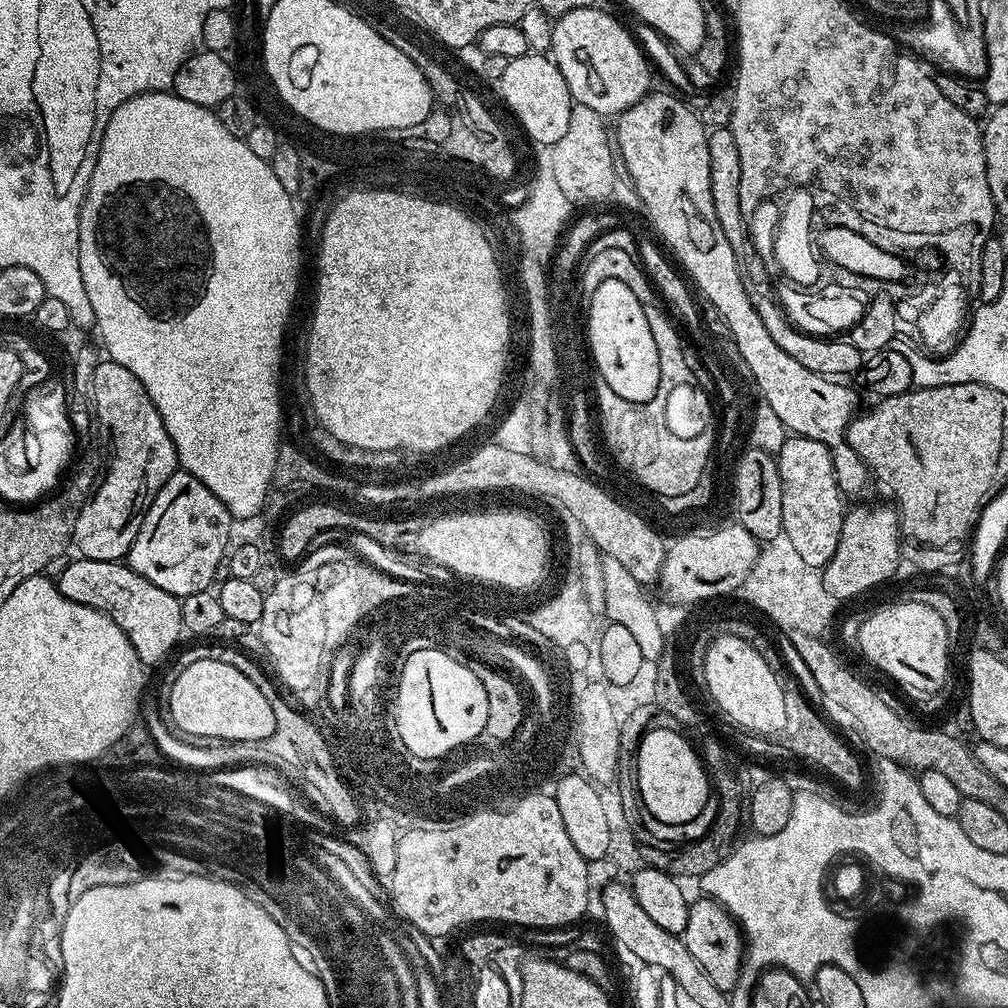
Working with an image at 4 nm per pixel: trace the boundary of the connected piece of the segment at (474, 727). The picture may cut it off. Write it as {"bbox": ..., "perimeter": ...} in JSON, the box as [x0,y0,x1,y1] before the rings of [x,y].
{"bbox":[398,652,486,762],"perimeter":[[[420,652],[412,656],[411,662],[404,665],[402,679],[404,684],[398,686],[400,699],[400,732],[404,732],[404,743],[407,749],[415,750],[430,762],[436,762],[439,756],[468,744],[477,735],[483,733],[486,726],[486,690],[482,690],[482,682],[474,678],[468,665],[454,662],[440,656],[441,652]]]}

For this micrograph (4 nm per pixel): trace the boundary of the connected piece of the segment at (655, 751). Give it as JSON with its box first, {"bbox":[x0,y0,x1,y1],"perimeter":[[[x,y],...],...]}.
{"bbox":[637,726,710,823],"perimeter":[[[652,726],[640,740],[640,748],[637,750],[637,774],[640,802],[645,813],[652,815],[664,823],[690,822],[698,817],[698,812],[704,808],[704,803],[710,799],[710,781],[705,767],[698,755],[697,749],[688,745],[684,736],[679,736],[675,727],[658,728]]]}

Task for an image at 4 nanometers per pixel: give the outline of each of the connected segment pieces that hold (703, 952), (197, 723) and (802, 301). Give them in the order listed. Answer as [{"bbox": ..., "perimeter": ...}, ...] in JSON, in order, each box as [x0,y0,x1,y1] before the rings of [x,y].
[{"bbox":[682,898,746,993],"perimeter":[[[711,898],[693,899],[688,905],[686,930],[682,937],[686,950],[694,954],[694,962],[702,966],[702,970],[718,986],[718,990],[731,993],[741,983],[740,963],[746,960],[746,941],[739,924],[720,903]]]},{"bbox":[169,660,274,742],"perimeter":[[[203,660],[182,671],[170,690],[169,710],[174,721],[189,734],[219,737],[227,742],[263,742],[274,734],[274,710],[266,702],[266,694],[238,674],[225,662]]]},{"bbox":[750,199,870,338],"perimeter":[[[775,199],[762,202],[758,210],[750,217],[750,231],[752,244],[756,247],[756,255],[759,263],[764,263],[766,271],[772,275],[774,295],[779,300],[784,311],[788,313],[788,319],[796,327],[808,332],[811,336],[823,336],[836,338],[841,334],[851,333],[852,328],[863,318],[867,310],[870,298],[861,290],[846,289],[843,286],[825,284],[823,286],[809,286],[799,284],[784,276],[781,263],[778,262],[778,253],[774,244],[778,238],[778,222],[780,221],[781,205]]]}]

